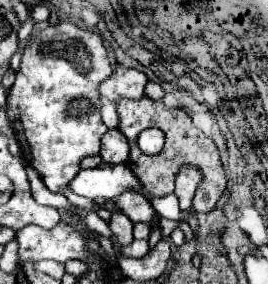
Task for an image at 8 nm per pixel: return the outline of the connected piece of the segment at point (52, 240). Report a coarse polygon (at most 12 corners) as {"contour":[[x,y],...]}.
{"contour":[[71,224],[17,232],[21,262],[87,258]]}

